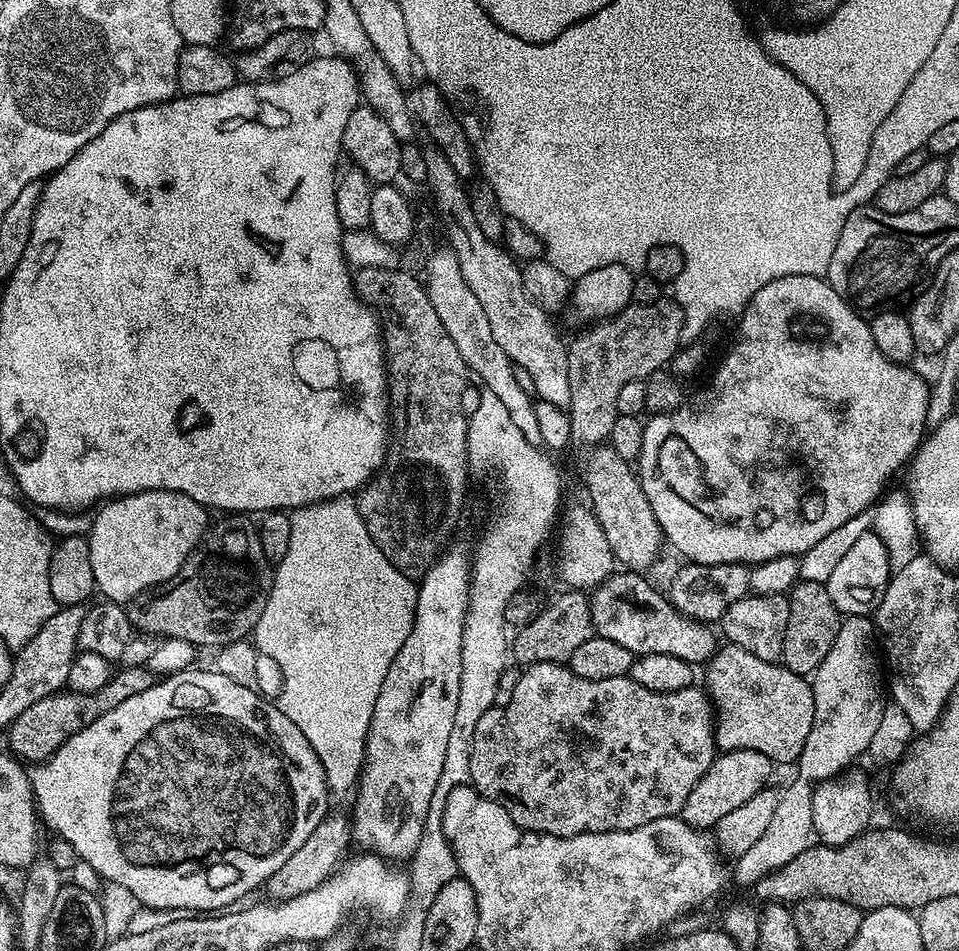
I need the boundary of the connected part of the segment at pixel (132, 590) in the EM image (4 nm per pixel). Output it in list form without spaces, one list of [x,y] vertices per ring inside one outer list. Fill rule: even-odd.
[[[165,488],[112,498],[104,506],[92,524],[92,533],[87,533],[86,539],[95,587],[104,595],[101,597],[108,602],[135,601],[141,594],[157,586],[163,586],[175,576],[181,575],[182,569],[188,563],[188,557],[197,551],[196,543],[199,540],[201,543],[205,539],[206,529],[209,527],[209,513],[205,505],[196,501],[193,496],[181,492],[167,492]]]

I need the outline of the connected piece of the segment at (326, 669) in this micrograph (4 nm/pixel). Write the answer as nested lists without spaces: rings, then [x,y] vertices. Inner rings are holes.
[[[337,498],[321,500],[319,504],[306,504],[302,508],[295,509],[291,517],[290,550],[286,550],[286,558],[282,558],[275,565],[270,602],[266,602],[266,610],[262,610],[262,618],[256,624],[254,643],[259,655],[264,658],[269,656],[284,675],[284,693],[281,694],[280,700],[278,699],[279,708],[284,711],[286,718],[290,718],[298,726],[298,730],[302,730],[302,734],[306,734],[310,746],[322,762],[329,789],[333,793],[344,792],[347,788],[352,790],[357,787],[360,770],[364,767],[364,744],[368,740],[370,722],[374,718],[374,704],[378,702],[378,694],[382,690],[382,682],[386,679],[386,670],[390,670],[390,662],[394,662],[398,650],[402,650],[402,642],[406,642],[414,626],[418,588],[413,577],[402,574],[392,565],[383,548],[370,534],[366,522],[351,499]]]

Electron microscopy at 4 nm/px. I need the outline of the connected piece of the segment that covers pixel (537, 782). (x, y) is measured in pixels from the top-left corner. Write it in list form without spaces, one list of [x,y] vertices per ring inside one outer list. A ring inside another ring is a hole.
[[[529,664],[521,671],[518,686],[514,686],[514,698],[510,698],[506,706],[493,706],[486,710],[486,714],[482,714],[482,719],[478,721],[478,730],[474,730],[474,750],[470,750],[470,784],[487,800],[498,802],[498,806],[502,806],[524,832],[547,832],[549,836],[621,832],[646,826],[658,818],[680,816],[687,796],[713,761],[714,705],[703,687],[693,686],[670,694],[654,694],[654,690],[638,686],[631,675],[587,680],[578,678],[578,674],[574,674],[563,664]]]

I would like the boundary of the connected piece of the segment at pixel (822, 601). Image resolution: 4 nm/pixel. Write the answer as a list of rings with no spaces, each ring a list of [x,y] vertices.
[[[800,580],[792,585],[787,597],[790,618],[786,621],[782,663],[794,674],[808,678],[813,675],[830,651],[842,623],[842,614],[834,606],[834,602],[830,602],[827,587],[818,582]]]

